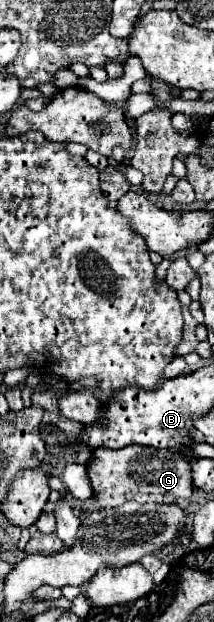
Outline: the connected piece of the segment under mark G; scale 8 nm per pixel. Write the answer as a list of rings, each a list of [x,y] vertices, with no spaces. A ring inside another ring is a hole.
[[[128,445],[122,449],[98,447],[92,451],[88,461],[88,477],[94,489],[94,499],[100,507],[118,507],[124,501],[158,501],[158,503],[176,503],[188,501],[192,495],[192,477],[188,461],[166,449],[150,449],[144,445]]]

